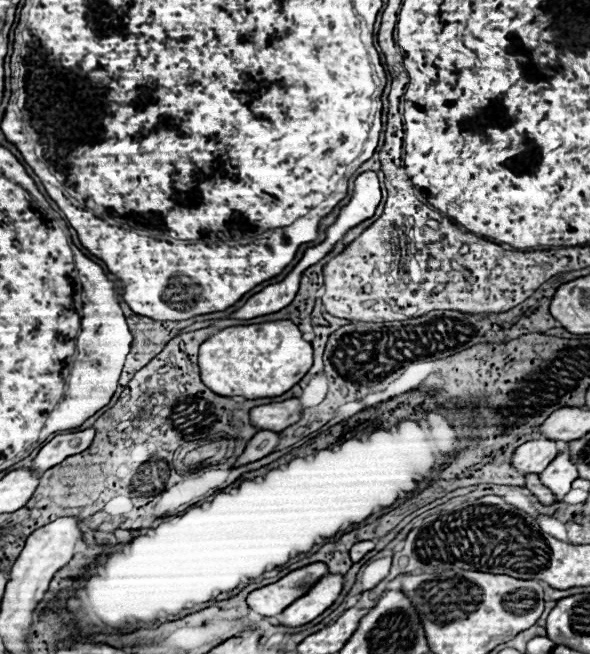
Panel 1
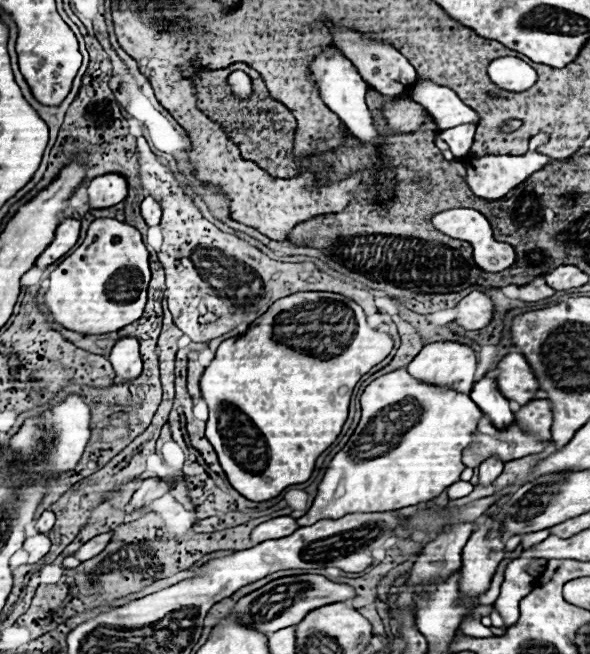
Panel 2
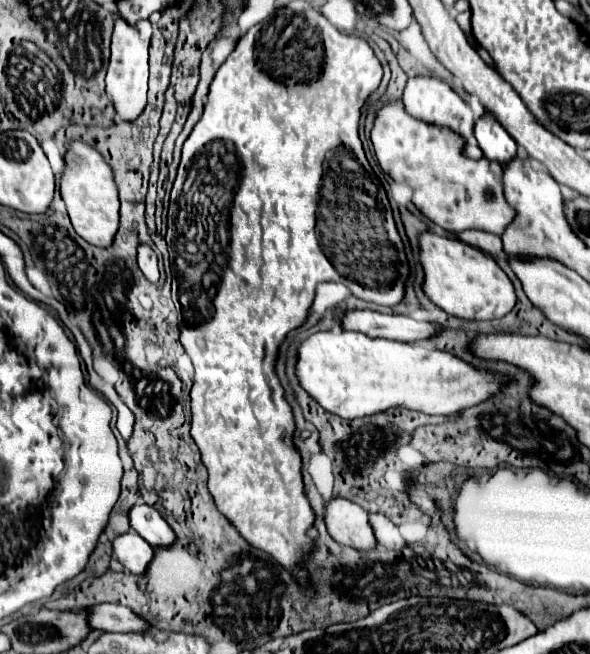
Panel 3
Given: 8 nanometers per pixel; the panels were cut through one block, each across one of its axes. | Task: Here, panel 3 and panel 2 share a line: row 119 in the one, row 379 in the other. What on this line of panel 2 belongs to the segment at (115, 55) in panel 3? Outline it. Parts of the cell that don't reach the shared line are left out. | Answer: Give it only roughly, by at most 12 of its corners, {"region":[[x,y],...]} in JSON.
{"region":[[122,338],[110,354],[116,378],[134,382],[142,374],[136,338]]}

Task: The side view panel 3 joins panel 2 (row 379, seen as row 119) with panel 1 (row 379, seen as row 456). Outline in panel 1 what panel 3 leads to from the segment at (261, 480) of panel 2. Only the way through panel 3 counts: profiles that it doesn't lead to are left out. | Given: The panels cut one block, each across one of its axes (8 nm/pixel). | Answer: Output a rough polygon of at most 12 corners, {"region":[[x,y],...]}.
{"region":[[290,320],[230,326],[200,346],[220,396],[274,398],[312,366]]}

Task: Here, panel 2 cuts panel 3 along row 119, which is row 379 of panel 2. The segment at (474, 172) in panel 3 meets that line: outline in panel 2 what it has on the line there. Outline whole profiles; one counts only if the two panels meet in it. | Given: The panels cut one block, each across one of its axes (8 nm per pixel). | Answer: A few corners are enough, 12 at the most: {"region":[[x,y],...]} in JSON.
{"region":[[400,368],[298,526],[390,512],[460,480],[480,408]]}

